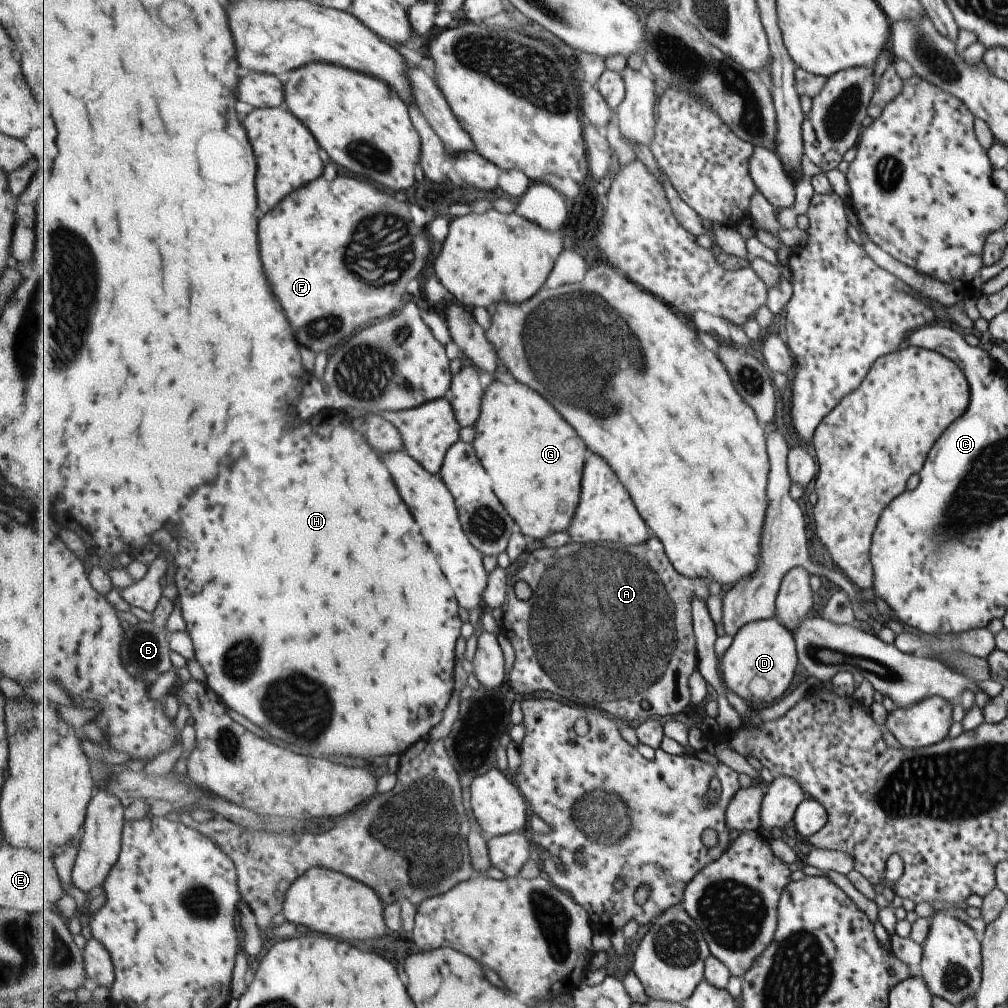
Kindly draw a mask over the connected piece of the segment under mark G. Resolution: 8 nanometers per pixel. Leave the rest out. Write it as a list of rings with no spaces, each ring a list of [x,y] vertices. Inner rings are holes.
[[[490,380],[486,382],[481,418],[475,431],[473,446],[477,455],[492,480],[497,497],[519,524],[522,534],[542,542],[550,534],[568,531],[584,493],[584,467],[591,451],[555,406],[523,382],[505,384],[501,380]]]

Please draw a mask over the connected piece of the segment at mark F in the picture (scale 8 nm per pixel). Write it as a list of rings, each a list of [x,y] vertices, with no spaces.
[[[337,176],[335,180],[327,180],[327,178],[317,178],[317,182],[311,182],[309,186],[303,186],[301,190],[297,190],[297,194],[289,194],[289,198],[285,198],[285,202],[281,202],[281,206],[277,206],[275,210],[271,210],[263,220],[261,220],[261,258],[265,262],[265,270],[269,274],[269,282],[277,294],[277,298],[281,300],[281,304],[285,306],[287,318],[291,322],[291,326],[295,330],[301,328],[301,332],[297,332],[297,338],[301,344],[309,346],[315,352],[327,352],[333,346],[341,344],[345,338],[349,338],[359,324],[369,322],[369,320],[377,320],[377,318],[385,318],[391,316],[393,312],[397,312],[401,308],[403,302],[403,294],[409,286],[411,280],[419,278],[421,272],[425,270],[427,262],[431,256],[431,240],[427,236],[427,230],[423,232],[411,218],[411,210],[409,204],[399,202],[393,194],[377,188],[373,182],[363,180],[363,178],[355,178],[355,176]]]

